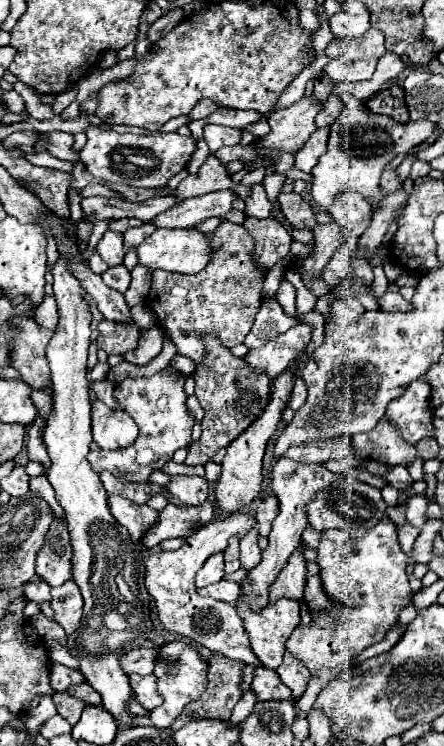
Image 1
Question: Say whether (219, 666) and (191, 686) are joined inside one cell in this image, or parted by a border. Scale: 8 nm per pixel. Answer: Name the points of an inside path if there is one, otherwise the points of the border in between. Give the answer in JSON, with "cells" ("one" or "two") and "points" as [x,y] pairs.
{"cells":"two","points":[[171,729],[174,720],[181,716],[185,707],[191,701],[196,700],[198,696],[201,696],[202,692],[206,689],[209,662]]}

